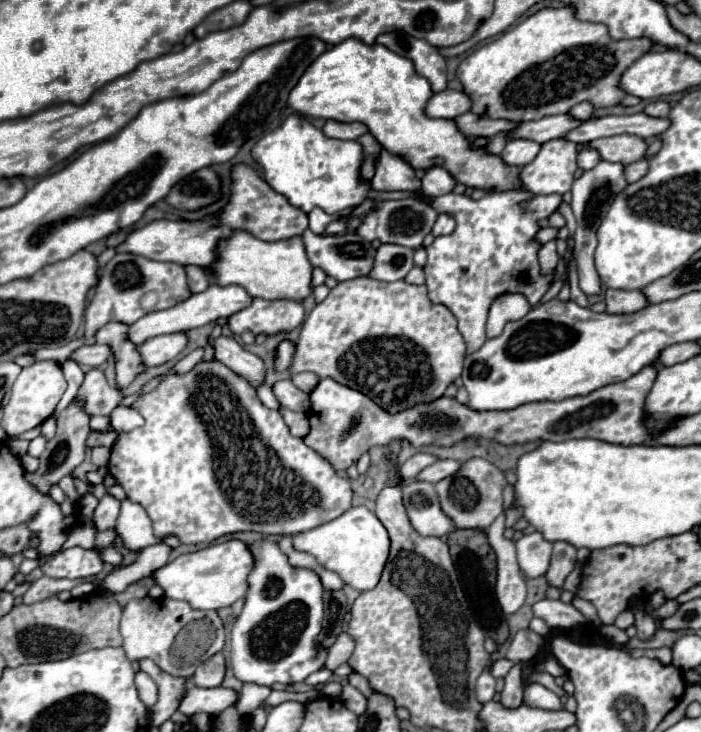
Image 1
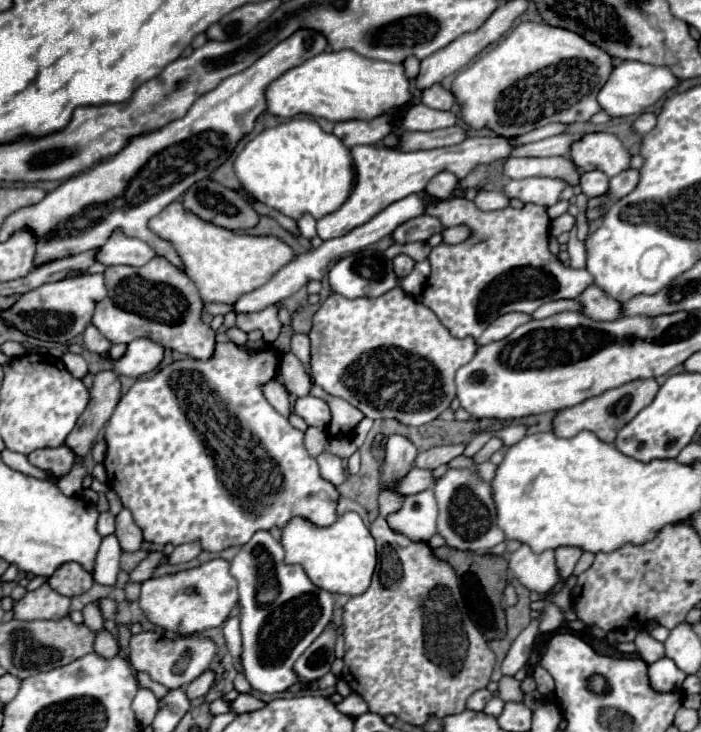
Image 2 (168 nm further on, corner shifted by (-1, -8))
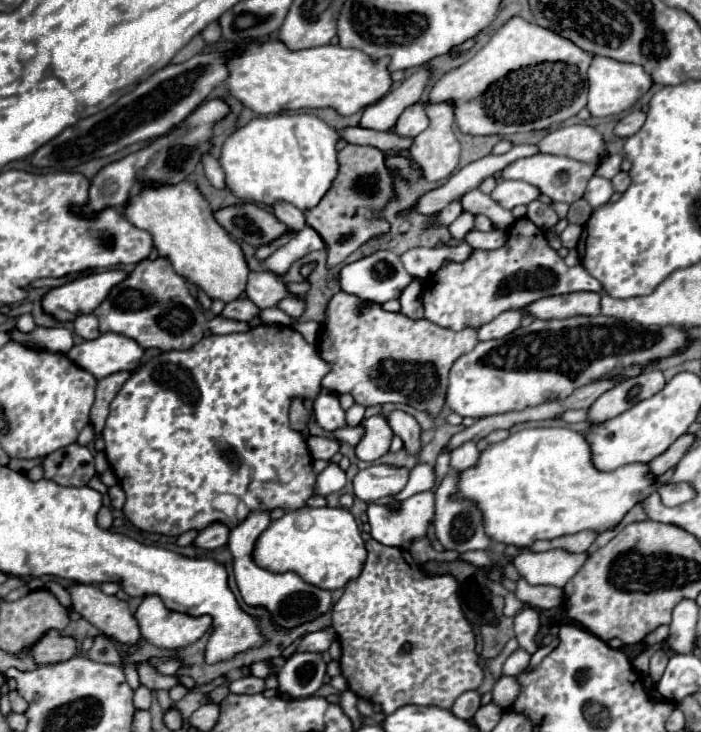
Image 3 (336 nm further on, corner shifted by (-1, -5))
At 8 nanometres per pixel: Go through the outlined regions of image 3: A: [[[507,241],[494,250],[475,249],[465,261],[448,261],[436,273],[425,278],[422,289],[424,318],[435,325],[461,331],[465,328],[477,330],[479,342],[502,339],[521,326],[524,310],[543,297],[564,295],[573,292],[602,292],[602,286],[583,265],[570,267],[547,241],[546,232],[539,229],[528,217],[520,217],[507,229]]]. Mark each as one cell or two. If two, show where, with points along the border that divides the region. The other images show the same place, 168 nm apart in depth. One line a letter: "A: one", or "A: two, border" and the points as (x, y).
A: two, border (523, 312), (513, 308), (507, 309), (477, 330)

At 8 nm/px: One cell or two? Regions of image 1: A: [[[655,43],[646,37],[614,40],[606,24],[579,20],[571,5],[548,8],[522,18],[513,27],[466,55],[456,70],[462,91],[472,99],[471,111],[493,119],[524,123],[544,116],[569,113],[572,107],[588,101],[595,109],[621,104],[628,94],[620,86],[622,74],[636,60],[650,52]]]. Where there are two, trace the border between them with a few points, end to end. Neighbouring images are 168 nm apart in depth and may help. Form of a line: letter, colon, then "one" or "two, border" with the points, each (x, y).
A: one

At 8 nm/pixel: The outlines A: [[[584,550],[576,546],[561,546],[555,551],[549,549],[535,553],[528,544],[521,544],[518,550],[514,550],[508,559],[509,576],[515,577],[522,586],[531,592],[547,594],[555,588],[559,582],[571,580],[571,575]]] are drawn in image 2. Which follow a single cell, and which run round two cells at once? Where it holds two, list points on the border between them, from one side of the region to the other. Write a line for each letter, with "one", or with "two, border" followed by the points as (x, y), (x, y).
A: two, border (554, 551), (553, 555), (556, 566), (559, 575), (563, 579)

